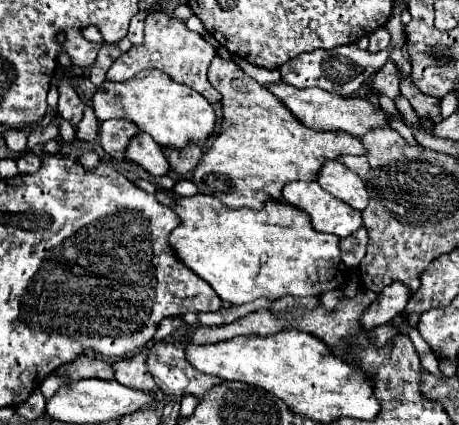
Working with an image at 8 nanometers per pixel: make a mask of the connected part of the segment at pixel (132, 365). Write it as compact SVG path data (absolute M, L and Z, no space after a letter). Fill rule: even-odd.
M144 349L136 355L122 357L120 361L116 361L114 363L116 381L122 383L124 387L130 387L130 389L142 389L142 391L154 395L156 401L162 401L162 399L166 399L166 395L158 389L158 385L154 383L154 377L148 373L146 355L148 355L148 351Z

